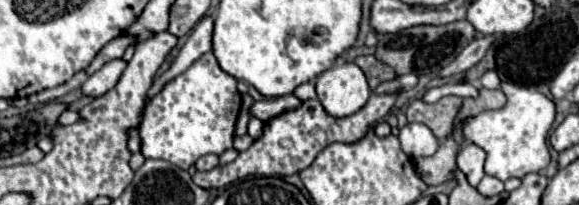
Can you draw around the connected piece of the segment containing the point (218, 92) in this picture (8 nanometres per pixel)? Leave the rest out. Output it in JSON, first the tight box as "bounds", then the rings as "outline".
{"bounds":[141,53,241,169],"outline":[[[205,53],[185,73],[169,81],[163,87],[163,91],[155,95],[147,105],[141,123],[141,153],[149,159],[165,159],[181,169],[189,169],[199,157],[207,153],[221,155],[223,151],[233,147],[235,123],[239,111],[241,111],[241,93],[237,91],[237,81],[219,67],[213,53]]]}

